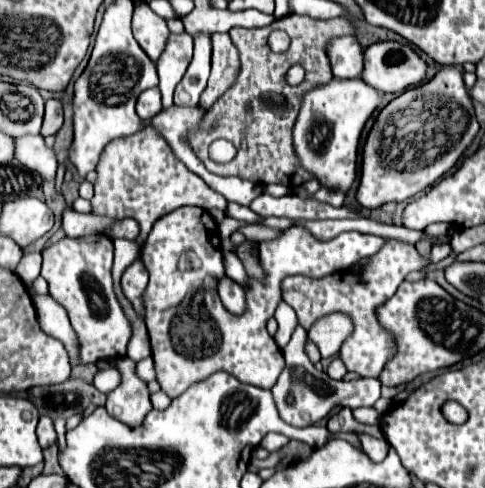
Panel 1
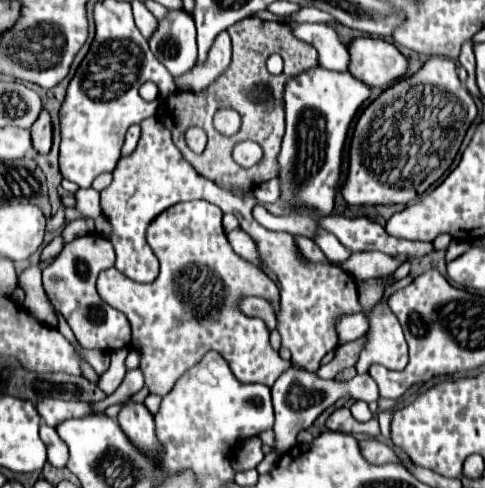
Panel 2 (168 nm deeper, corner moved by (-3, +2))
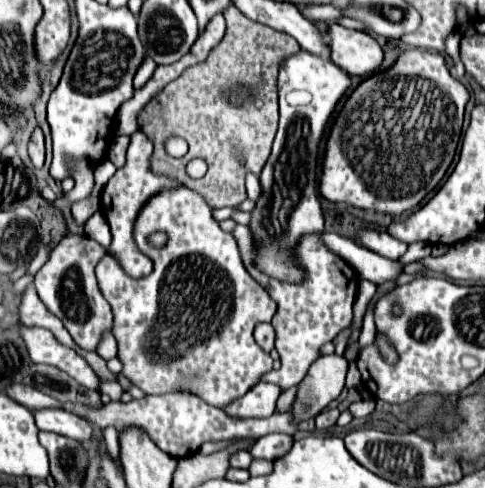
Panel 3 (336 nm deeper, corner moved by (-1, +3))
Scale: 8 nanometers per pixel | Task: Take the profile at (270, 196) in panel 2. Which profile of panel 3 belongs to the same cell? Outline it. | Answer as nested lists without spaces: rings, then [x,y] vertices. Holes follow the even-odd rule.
[[[246,175],[246,191],[248,191],[248,197],[252,201],[256,201],[260,195],[262,195],[262,187],[260,187],[260,179],[256,175]]]

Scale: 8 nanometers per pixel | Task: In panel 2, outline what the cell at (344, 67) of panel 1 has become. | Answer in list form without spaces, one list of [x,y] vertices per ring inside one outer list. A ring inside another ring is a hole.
[[[286,22],[292,34],[306,44],[312,44],[318,52],[318,64],[328,70],[344,72],[348,70],[348,48],[340,42],[338,34],[328,24],[310,24],[310,22]]]

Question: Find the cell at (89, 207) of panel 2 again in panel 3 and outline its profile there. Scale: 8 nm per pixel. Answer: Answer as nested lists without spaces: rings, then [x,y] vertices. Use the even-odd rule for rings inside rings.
[[[82,161],[82,163],[74,165],[72,179],[76,181],[76,185],[74,185],[72,191],[64,193],[64,197],[70,201],[70,205],[92,197],[92,189],[94,189],[94,175],[92,175],[92,171],[94,171],[94,167],[90,163]]]

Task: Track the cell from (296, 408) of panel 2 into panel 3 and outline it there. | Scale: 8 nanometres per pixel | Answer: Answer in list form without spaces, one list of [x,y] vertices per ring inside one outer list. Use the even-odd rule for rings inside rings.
[[[270,433],[270,435],[260,437],[260,439],[252,445],[250,453],[252,453],[254,459],[278,459],[278,457],[282,457],[284,453],[290,451],[292,441],[294,441],[294,439],[292,439],[290,435],[286,435],[286,433]]]

